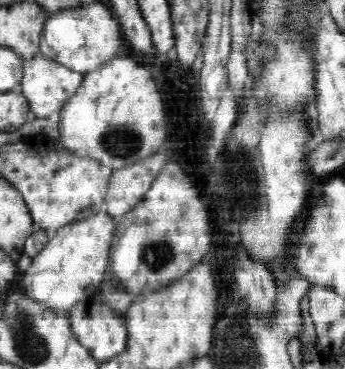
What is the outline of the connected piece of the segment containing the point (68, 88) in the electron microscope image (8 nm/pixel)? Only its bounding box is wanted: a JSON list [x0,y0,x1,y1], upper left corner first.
[18,52,84,119]

